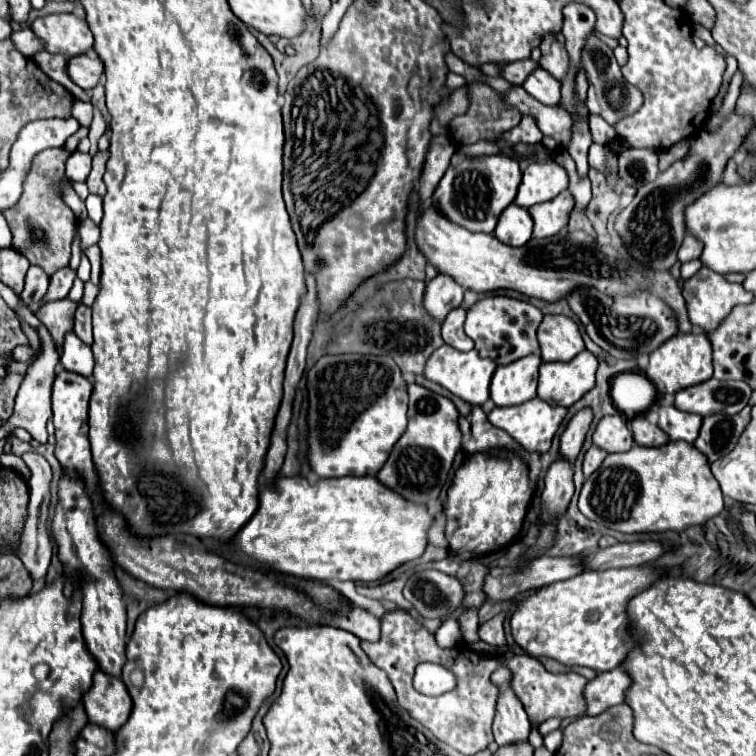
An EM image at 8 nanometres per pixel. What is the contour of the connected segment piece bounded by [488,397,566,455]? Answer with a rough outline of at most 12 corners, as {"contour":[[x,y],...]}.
{"contour":[[542,399],[494,407],[488,421],[546,453],[566,415]]}

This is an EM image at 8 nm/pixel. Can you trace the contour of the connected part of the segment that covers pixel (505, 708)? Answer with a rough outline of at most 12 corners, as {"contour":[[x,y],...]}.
{"contour":[[504,665],[492,673],[500,689],[494,727],[498,745],[526,741],[530,719]]}

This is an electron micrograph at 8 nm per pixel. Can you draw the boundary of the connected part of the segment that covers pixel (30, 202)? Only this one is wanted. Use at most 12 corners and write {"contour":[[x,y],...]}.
{"contour":[[64,147],[34,157],[4,217],[12,249],[54,275],[78,219],[64,205]]}

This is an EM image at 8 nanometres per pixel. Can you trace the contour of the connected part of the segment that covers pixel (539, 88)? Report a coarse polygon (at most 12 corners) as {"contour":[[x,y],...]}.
{"contour":[[536,69],[522,85],[542,105],[560,103],[560,81]]}

